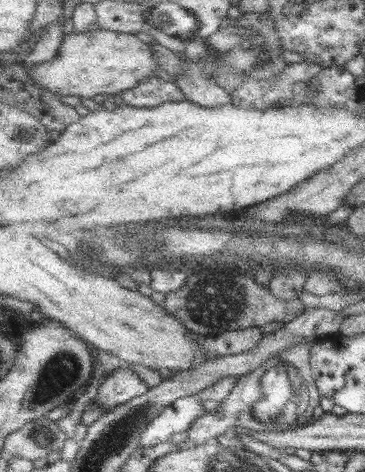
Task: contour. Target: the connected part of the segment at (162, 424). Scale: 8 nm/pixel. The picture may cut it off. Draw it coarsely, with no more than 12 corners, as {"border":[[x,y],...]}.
{"border":[[192,395],[163,410],[141,433],[153,447],[187,431],[207,413]]}

